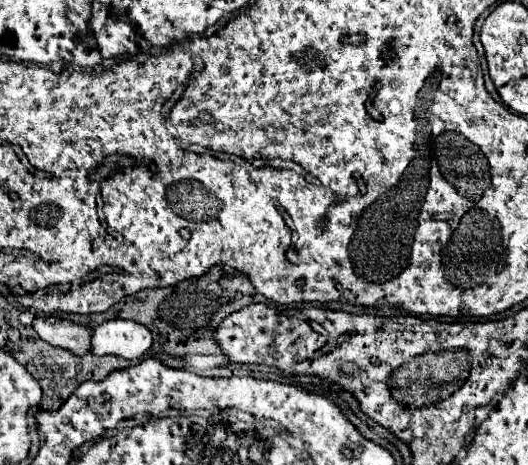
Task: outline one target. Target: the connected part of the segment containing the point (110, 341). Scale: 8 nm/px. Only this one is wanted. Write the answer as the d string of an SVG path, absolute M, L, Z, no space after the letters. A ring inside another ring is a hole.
M111 319L95 327L91 353L139 359L151 347L151 343L153 339L145 325L129 319Z

